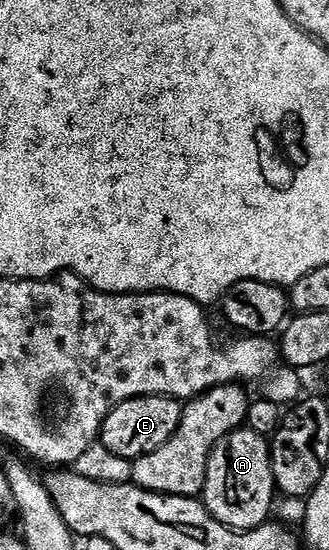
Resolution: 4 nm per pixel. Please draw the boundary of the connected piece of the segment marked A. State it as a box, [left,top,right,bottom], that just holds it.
[201,429,274,531]

